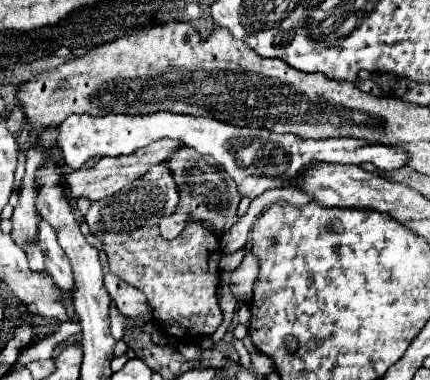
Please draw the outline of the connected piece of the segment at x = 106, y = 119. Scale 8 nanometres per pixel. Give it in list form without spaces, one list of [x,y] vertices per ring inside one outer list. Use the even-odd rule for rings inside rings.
[[[155,112],[145,116],[107,114],[87,116],[73,114],[59,124],[57,146],[63,150],[65,164],[73,170],[81,168],[91,156],[127,156],[141,146],[149,146],[155,140],[171,138],[195,148],[199,154],[213,156],[229,176],[237,182],[243,196],[255,198],[269,188],[281,188],[309,162],[337,162],[337,164],[363,164],[371,162],[383,172],[399,170],[407,164],[409,154],[401,148],[385,146],[379,142],[355,140],[355,138],[327,138],[327,140],[303,140],[295,134],[277,134],[265,128],[237,128],[219,122],[209,116],[189,116],[173,112]]]

